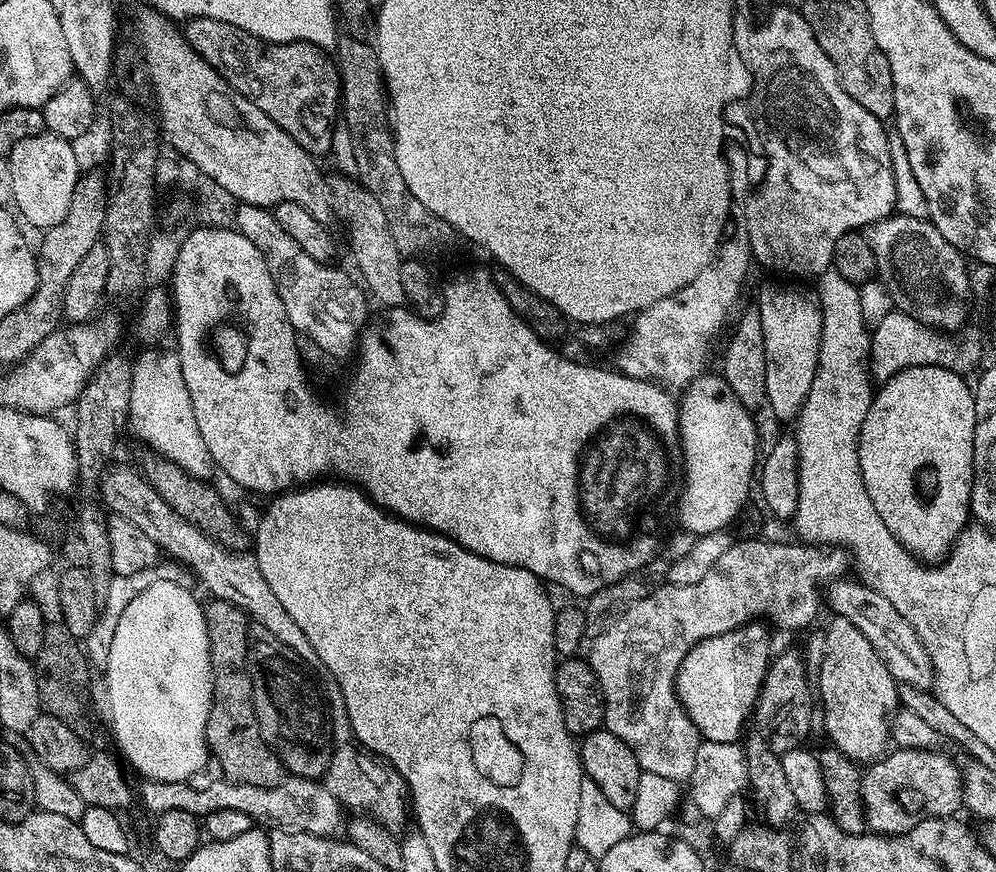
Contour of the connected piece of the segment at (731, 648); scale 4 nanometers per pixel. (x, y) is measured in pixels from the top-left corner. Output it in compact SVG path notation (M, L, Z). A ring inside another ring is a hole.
M753 622L726 634L706 638L694 645L680 663L676 696L703 739L734 744L745 735L744 723L747 720L749 723L753 715L760 687L774 656L772 640L762 625Z

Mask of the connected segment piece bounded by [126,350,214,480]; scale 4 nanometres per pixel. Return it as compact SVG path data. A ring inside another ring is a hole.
M175 351L144 352L135 357L132 366L132 385L127 417L127 427L144 444L149 444L155 455L182 466L189 476L208 480L214 465L206 442L198 430L198 421L194 419L194 406L186 390L186 378L182 378L182 362Z

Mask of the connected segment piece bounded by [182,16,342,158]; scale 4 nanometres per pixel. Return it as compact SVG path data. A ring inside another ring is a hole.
M197 16L183 25L182 31L188 39L188 44L204 61L215 68L228 85L236 92L240 92L262 114L266 114L302 150L315 158L327 157L332 150L332 132L338 125L338 117L341 115L340 107L340 73L336 70L335 59L325 49L307 44L306 42L290 42L289 44L270 44L260 40L254 34L246 30L238 30L238 26L230 26L230 22L218 22L214 18Z

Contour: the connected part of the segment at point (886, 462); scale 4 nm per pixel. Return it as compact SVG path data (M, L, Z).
M914 366L894 374L875 389L860 431L856 453L874 510L882 514L886 530L921 562L939 562L952 551L956 537L970 520L976 398L958 372L938 366Z

